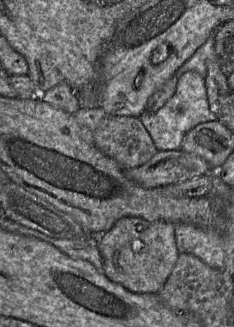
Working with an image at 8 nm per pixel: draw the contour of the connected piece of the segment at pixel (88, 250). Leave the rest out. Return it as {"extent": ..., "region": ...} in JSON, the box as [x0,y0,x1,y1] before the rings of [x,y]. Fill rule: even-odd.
{"extent":[42,234,103,273],"region":[[[88,234],[88,235],[85,235],[79,238],[74,238],[74,239],[54,239],[54,238],[49,237],[49,242],[45,240],[42,240],[42,241],[55,246],[60,251],[62,251],[63,253],[65,253],[66,255],[68,255],[69,257],[73,259],[88,261],[96,268],[96,270],[103,273],[102,258],[98,250],[98,245],[99,245],[98,237]]]}

